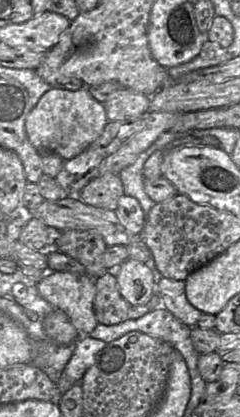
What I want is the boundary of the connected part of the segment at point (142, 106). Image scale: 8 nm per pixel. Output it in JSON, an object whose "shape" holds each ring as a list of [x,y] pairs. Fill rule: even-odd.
{"shape":[[[127,88],[118,89],[103,103],[108,121],[140,118],[149,109],[150,97]]]}

